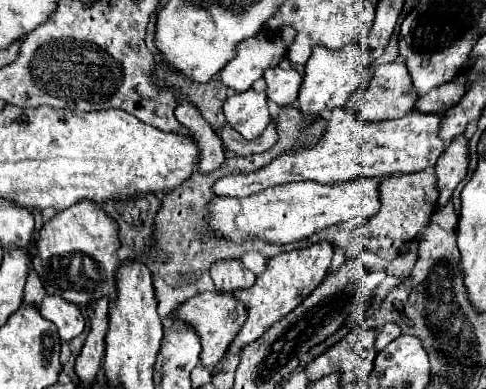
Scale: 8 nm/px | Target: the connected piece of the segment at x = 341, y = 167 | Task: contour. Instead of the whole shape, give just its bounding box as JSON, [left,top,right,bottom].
[213,108,443,196]

